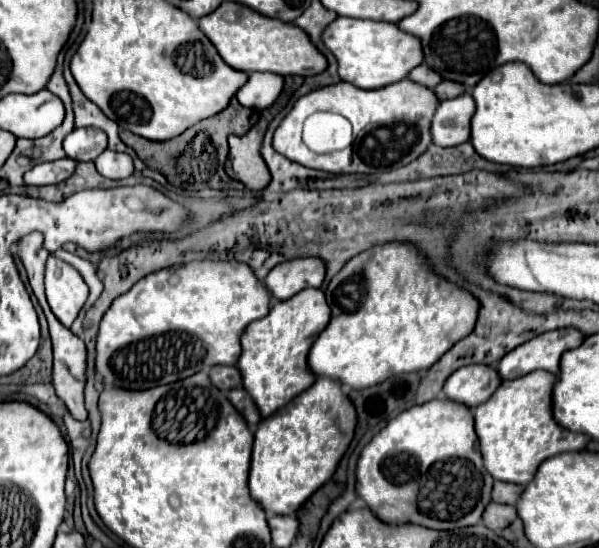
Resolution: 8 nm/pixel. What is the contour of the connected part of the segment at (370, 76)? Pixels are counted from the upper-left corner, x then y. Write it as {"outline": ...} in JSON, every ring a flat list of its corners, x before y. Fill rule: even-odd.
{"outline":[[337,17,323,33,323,43,339,61,339,75,343,81,363,89,385,87,405,79,411,69,423,63,421,39,399,29,397,23]]}

